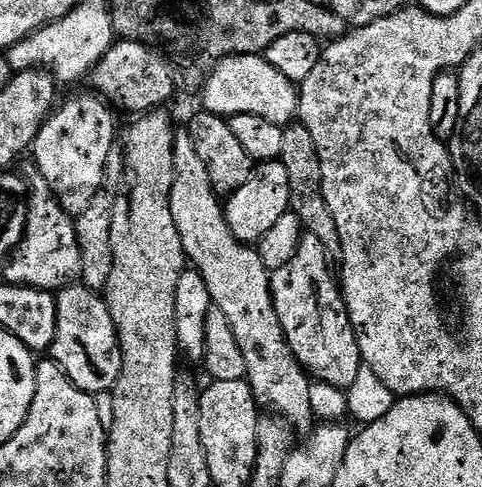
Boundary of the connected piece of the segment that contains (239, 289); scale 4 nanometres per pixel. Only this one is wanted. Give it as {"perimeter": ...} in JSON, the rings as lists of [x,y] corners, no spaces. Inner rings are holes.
{"perimeter":[[[179,132],[174,139],[174,183],[170,196],[170,210],[176,219],[177,230],[184,243],[186,260],[191,266],[198,268],[201,284],[208,287],[213,308],[224,311],[228,323],[232,323],[232,331],[236,334],[236,343],[240,343],[240,351],[244,351],[246,363],[246,380],[260,395],[263,402],[271,405],[273,412],[293,425],[299,434],[309,434],[315,428],[316,418],[312,409],[310,394],[311,378],[303,369],[298,356],[292,351],[288,339],[284,335],[284,327],[280,325],[280,315],[276,313],[272,287],[270,286],[271,270],[264,267],[257,248],[253,244],[242,241],[226,222],[226,210],[220,200],[220,194],[212,187],[212,179],[208,175],[208,167],[204,159],[200,159],[200,151],[196,147],[193,136],[189,132]]]}

